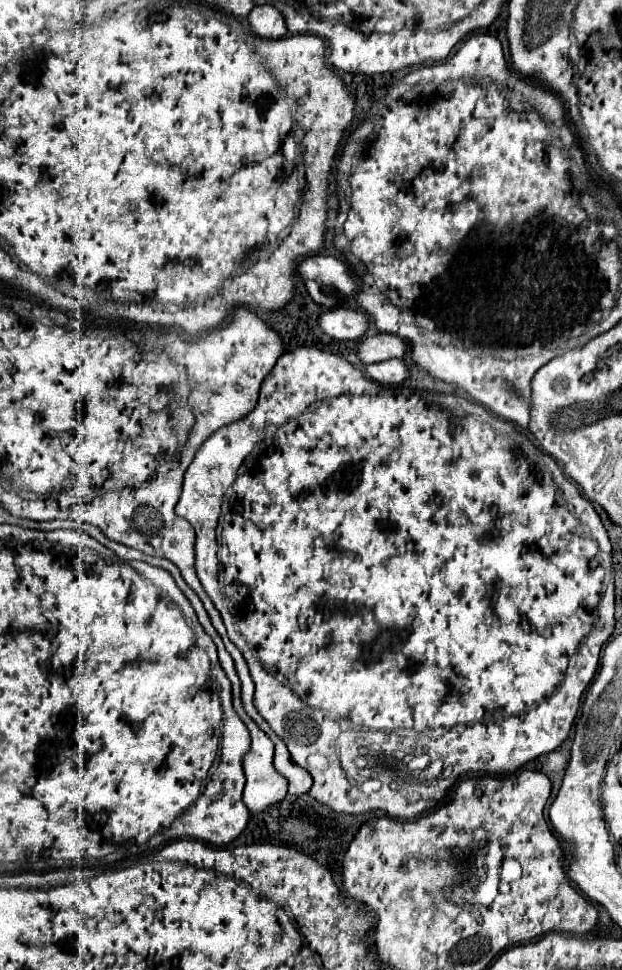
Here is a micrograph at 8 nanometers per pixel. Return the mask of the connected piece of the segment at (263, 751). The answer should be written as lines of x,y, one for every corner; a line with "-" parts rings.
75,523
75,529
81,529
81,531
85,531
87,535
91,535
93,539
97,539
101,545
105,545
105,547
109,547
117,557
121,557
123,561
133,561
133,559
137,559
137,561
145,561
145,563
149,563
149,565
157,565
157,567
163,567
163,569
167,569
171,575
173,575
173,579
175,579
175,583
177,583
177,587
185,593
185,597
189,597
191,599
191,605
193,605
193,609
195,609
195,613
197,613
197,617
199,617
199,623
203,625
203,629
207,631
207,635
213,639
213,643
217,645
217,651
219,651
219,663
221,663
221,667
223,667
223,671
225,671
225,675
229,677
229,681
231,681
231,685
233,685
233,709
235,709
235,713
239,715
239,719
247,725
247,729
249,729
249,735
251,735
251,749
249,749
249,753
245,755
245,761
243,761
243,767
245,767
245,777
247,777
247,783
245,783
245,791
243,791
243,801
245,801
245,805
247,805
247,809
249,809
249,813
251,813
251,817
253,815
257,815
257,813
261,813
263,809
267,809
267,807
273,807
275,803
279,803
279,801
283,801
285,799
285,795
287,795
287,779
283,777
283,775
279,775
277,771
275,771
275,767
273,767
273,741
249,719
249,715
245,713
245,709
243,709
243,705
241,705
241,683
239,683
239,677
237,677
237,673
235,673
235,667
233,667
233,659
227,655
227,651
225,651
225,645
223,645
223,641
221,641
221,637
219,637
219,633
213,629
213,625
211,625
211,621
209,621
209,615
207,615
207,611
205,611
205,607
203,607
203,603
201,603
201,599
195,595
195,591
183,581
183,577
181,577
181,573
179,573
179,569
171,563
171,561
167,561
167,559
161,559
161,557
149,557
149,555
145,555
145,553
141,553
141,551
135,551
135,549
131,549
131,547
125,547
125,545
121,545
121,543
115,543
115,541
109,541
97,527
93,527
93,525
87,525
87,523

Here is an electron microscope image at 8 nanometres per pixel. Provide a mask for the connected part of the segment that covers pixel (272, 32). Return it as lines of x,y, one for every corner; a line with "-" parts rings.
261,5
253,7
253,11
247,15
247,21
255,35
265,39
279,39
287,33
283,15
273,5

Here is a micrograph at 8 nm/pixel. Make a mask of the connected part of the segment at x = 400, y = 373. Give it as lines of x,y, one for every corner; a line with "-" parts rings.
387,359
379,363
371,363
365,367
369,379
381,385
399,385
407,377
407,365
403,359

